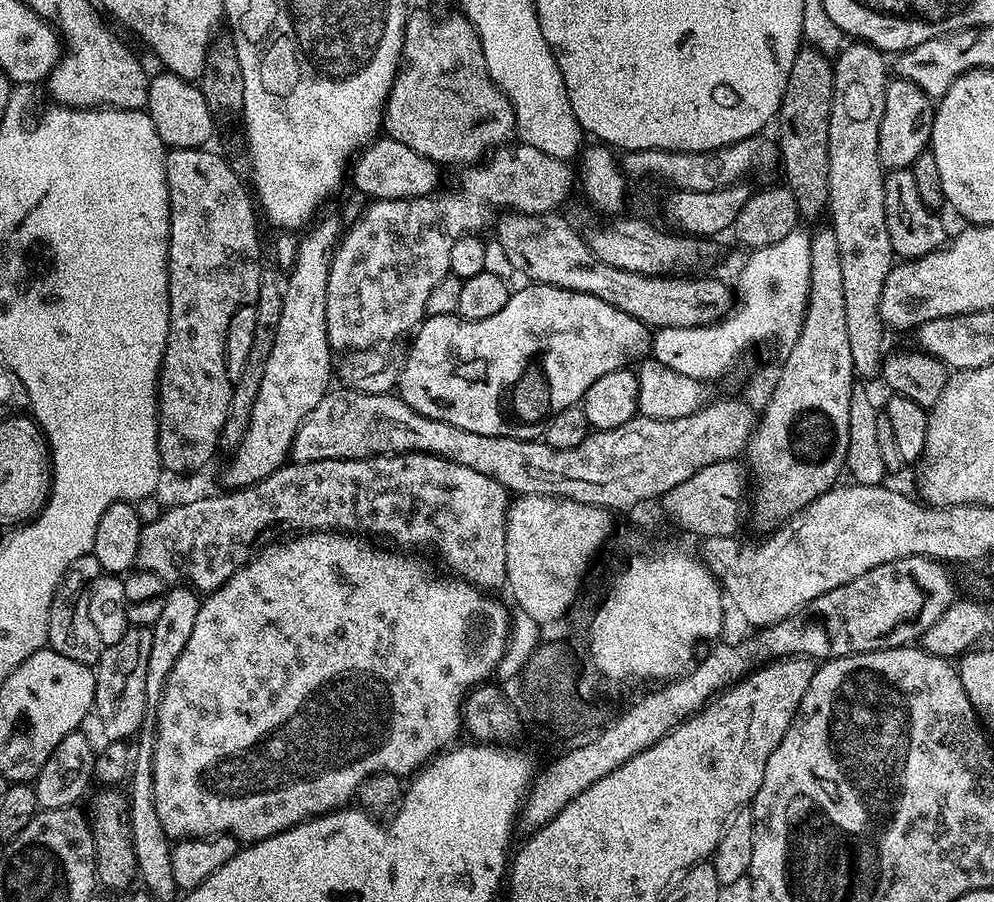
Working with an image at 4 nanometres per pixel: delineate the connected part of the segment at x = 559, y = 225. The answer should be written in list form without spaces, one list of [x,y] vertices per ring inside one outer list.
[[[505,211],[495,221],[496,240],[508,259],[508,264],[516,272],[528,276],[529,281],[538,284],[553,284],[566,290],[574,290],[582,294],[594,294],[594,298],[602,298],[602,302],[610,302],[618,310],[638,318],[647,324],[649,329],[655,330],[666,326],[702,326],[712,324],[715,320],[721,320],[732,311],[734,292],[720,280],[692,280],[696,278],[684,278],[688,280],[670,280],[668,276],[643,276],[630,270],[622,270],[602,262],[591,250],[588,249],[588,241],[580,236],[560,217],[560,214],[545,214],[542,216],[527,216],[521,212]]]

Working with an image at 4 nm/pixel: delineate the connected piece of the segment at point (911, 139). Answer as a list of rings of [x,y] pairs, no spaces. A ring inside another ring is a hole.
[[[889,79],[885,110],[878,129],[878,158],[885,169],[911,169],[918,154],[929,151],[932,142],[934,100],[909,80]]]

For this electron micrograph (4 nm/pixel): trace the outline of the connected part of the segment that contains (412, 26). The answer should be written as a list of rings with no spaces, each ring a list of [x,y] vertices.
[[[416,10],[409,11],[408,21],[404,27],[404,45],[402,46],[402,54],[400,55],[400,66],[394,78],[394,82],[392,83],[388,101],[384,104],[384,122],[382,128],[386,133],[387,139],[403,142],[404,145],[410,146],[410,150],[422,154],[422,158],[430,158],[436,164],[441,166],[447,166],[447,164],[471,166],[485,159],[493,150],[505,147],[505,145],[516,136],[514,110],[512,109],[512,103],[506,98],[503,90],[488,77],[486,58],[482,54],[482,44],[472,23],[462,14],[444,16],[448,14],[436,15],[431,11],[428,12],[416,12]]]

